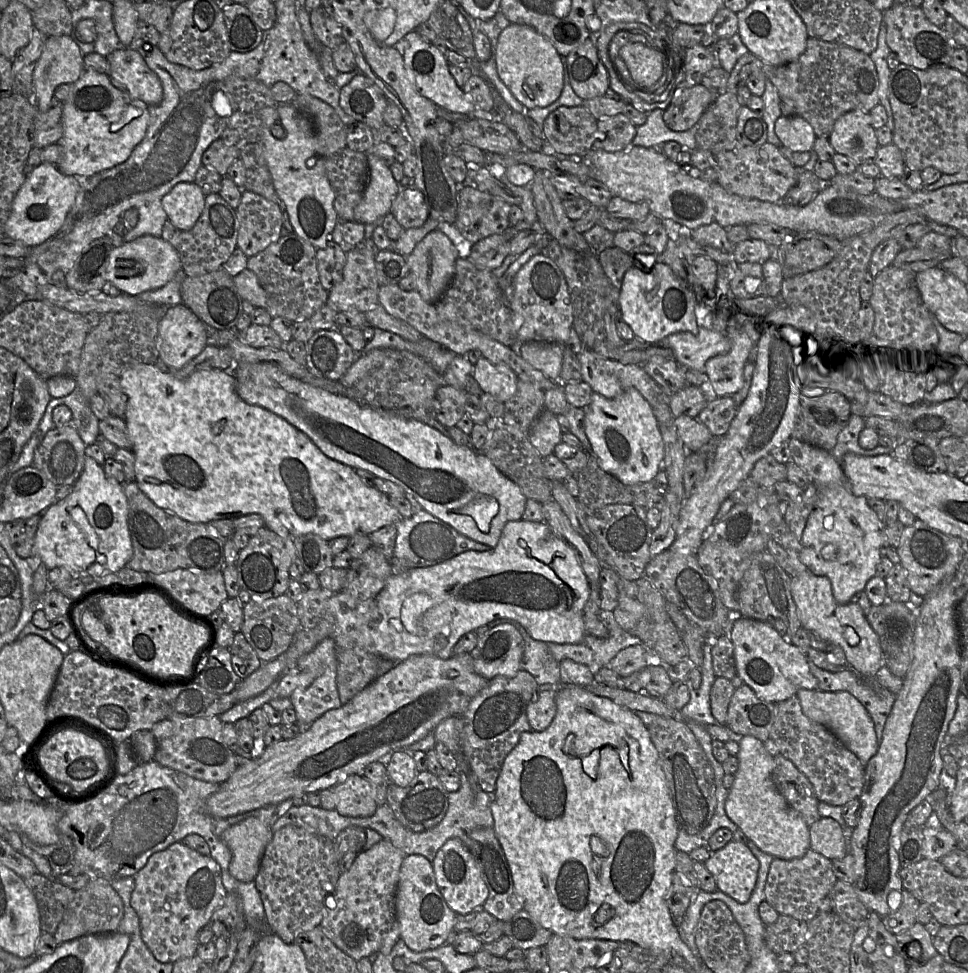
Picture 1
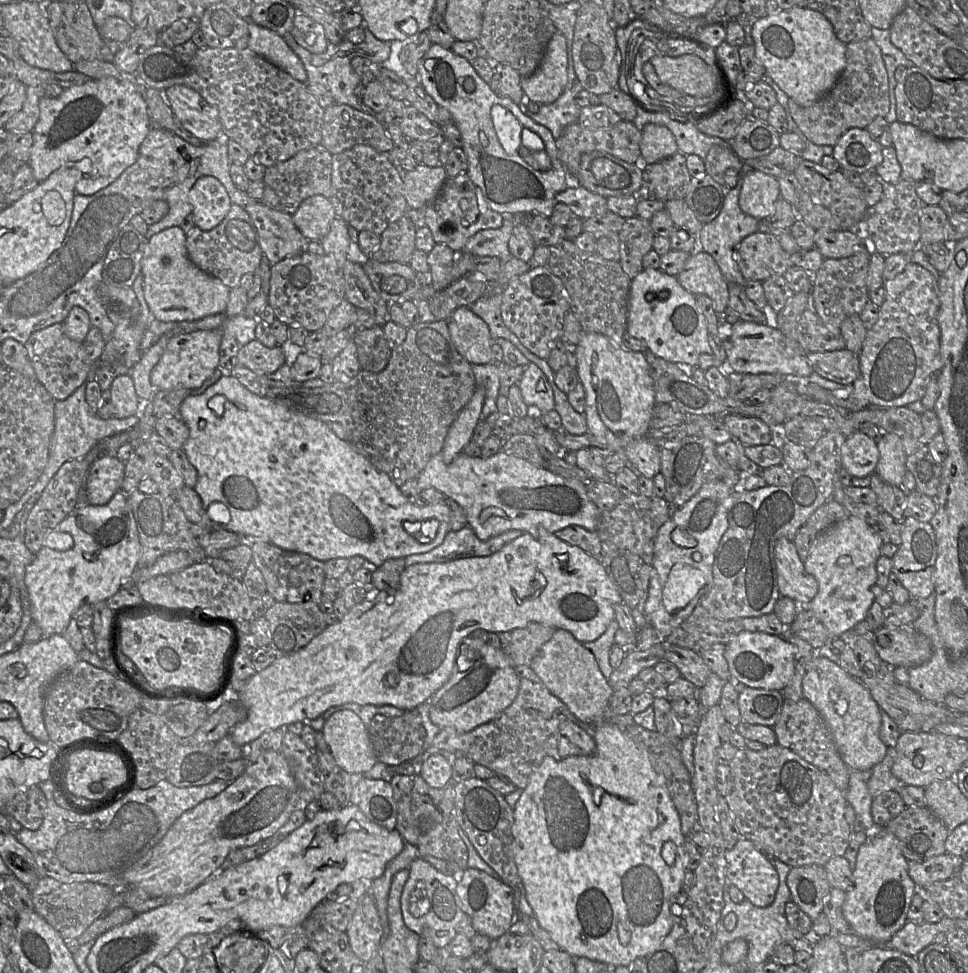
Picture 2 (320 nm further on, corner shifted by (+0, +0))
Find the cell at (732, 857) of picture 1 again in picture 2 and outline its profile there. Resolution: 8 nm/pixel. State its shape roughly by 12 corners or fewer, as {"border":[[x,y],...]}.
{"border":[[740,837],[726,851],[728,883],[757,907],[772,904],[779,875]]}

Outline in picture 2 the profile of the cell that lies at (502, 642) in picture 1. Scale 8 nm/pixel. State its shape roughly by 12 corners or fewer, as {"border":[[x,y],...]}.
{"border":[[465,638],[428,700],[440,729],[469,732],[514,701],[502,649]]}

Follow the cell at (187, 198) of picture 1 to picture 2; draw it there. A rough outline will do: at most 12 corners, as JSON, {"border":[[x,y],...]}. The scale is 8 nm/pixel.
{"border":[[213,176],[198,178],[188,199],[194,225],[220,224],[232,205]]}

